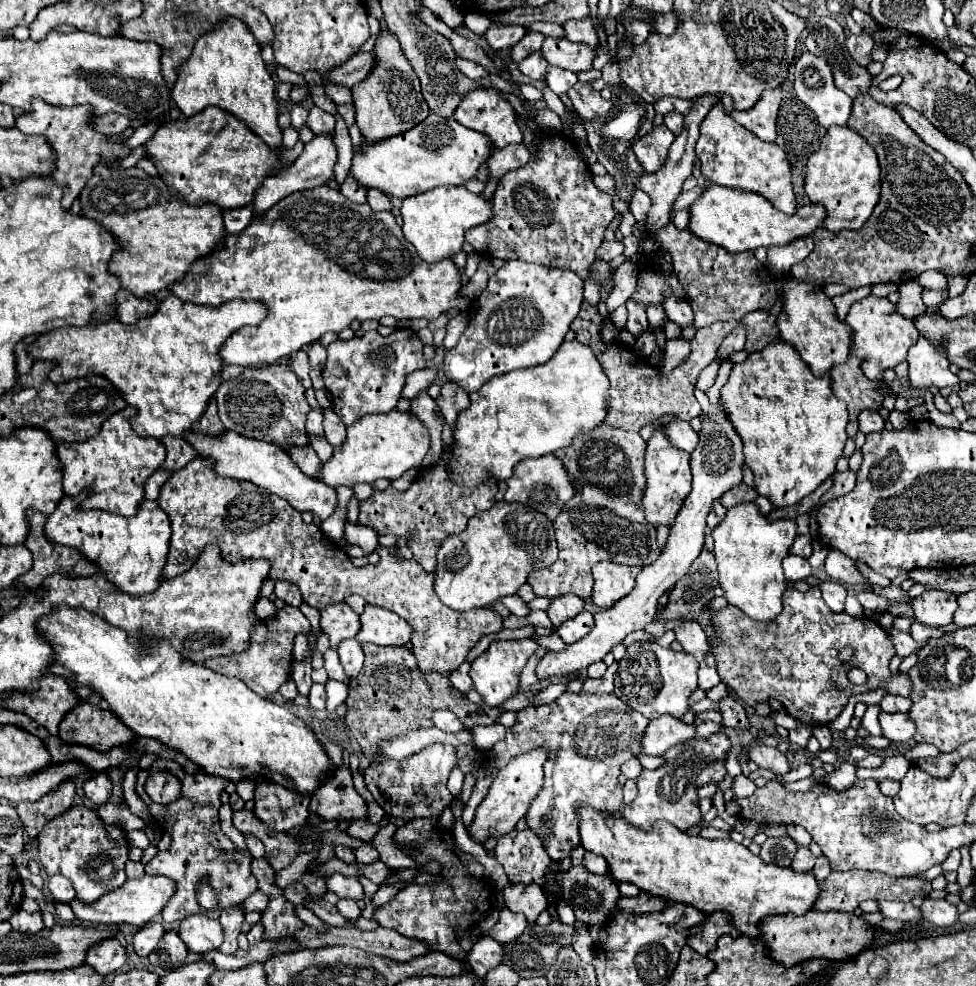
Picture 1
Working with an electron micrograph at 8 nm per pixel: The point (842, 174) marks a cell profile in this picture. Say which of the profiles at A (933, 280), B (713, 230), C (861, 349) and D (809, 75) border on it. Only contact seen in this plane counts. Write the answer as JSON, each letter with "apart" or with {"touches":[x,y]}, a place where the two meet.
{"A":"apart","B":{"touches":[824,210]},"C":"apart","D":{"touches":[837,125]}}

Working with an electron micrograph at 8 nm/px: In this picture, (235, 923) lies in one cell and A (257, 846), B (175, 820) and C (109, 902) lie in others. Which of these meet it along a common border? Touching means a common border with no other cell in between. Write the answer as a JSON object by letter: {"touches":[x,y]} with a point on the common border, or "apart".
{"A":"apart","B":{"touches":[227,909]},"C":"apart"}

